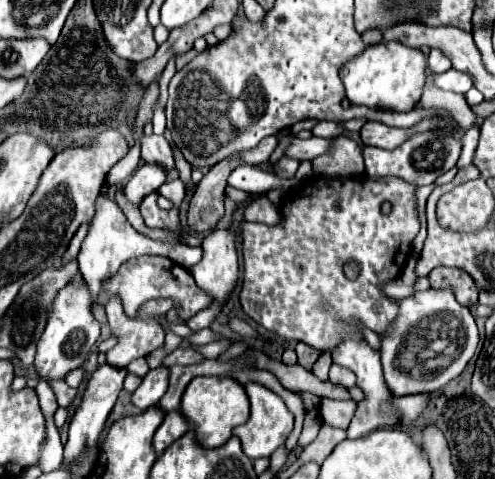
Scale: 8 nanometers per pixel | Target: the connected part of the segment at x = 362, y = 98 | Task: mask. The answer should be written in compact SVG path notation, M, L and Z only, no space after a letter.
M381 41L377 45L367 45L361 55L349 59L347 67L341 69L339 75L349 101L383 111L411 111L423 95L427 81L427 57L419 49L409 49L403 43Z

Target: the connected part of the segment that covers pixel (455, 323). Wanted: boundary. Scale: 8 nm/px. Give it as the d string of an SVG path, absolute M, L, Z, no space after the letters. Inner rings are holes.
M427 289L423 293L399 299L397 305L399 311L393 319L393 325L389 325L381 335L381 363L385 383L395 397L433 393L461 375L473 357L479 343L475 319L469 307L457 303L451 291ZM439 345L445 345L441 353L435 351Z

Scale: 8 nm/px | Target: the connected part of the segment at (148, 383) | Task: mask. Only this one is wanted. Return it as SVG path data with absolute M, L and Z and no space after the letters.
M167 367L151 369L143 377L143 383L137 387L137 391L133 393L133 403L139 409L145 411L145 409L149 409L149 407L159 403L159 399L167 391L167 387L169 387L169 369Z

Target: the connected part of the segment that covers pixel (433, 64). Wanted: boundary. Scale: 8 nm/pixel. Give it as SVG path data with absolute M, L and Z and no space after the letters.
M431 49L431 53L429 53L429 69L431 69L431 73L445 73L445 71L451 69L451 61L439 49Z

